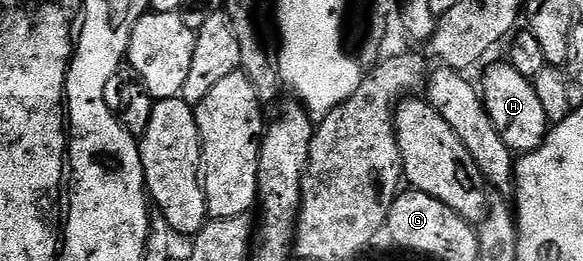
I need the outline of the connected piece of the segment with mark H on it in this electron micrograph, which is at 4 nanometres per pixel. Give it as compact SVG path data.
M511 62L496 63L485 73L482 98L484 108L490 113L490 121L494 121L494 129L498 129L502 141L506 141L513 153L533 151L538 149L538 145L542 145L550 130L548 118L538 101L538 93L532 80L518 73Z

